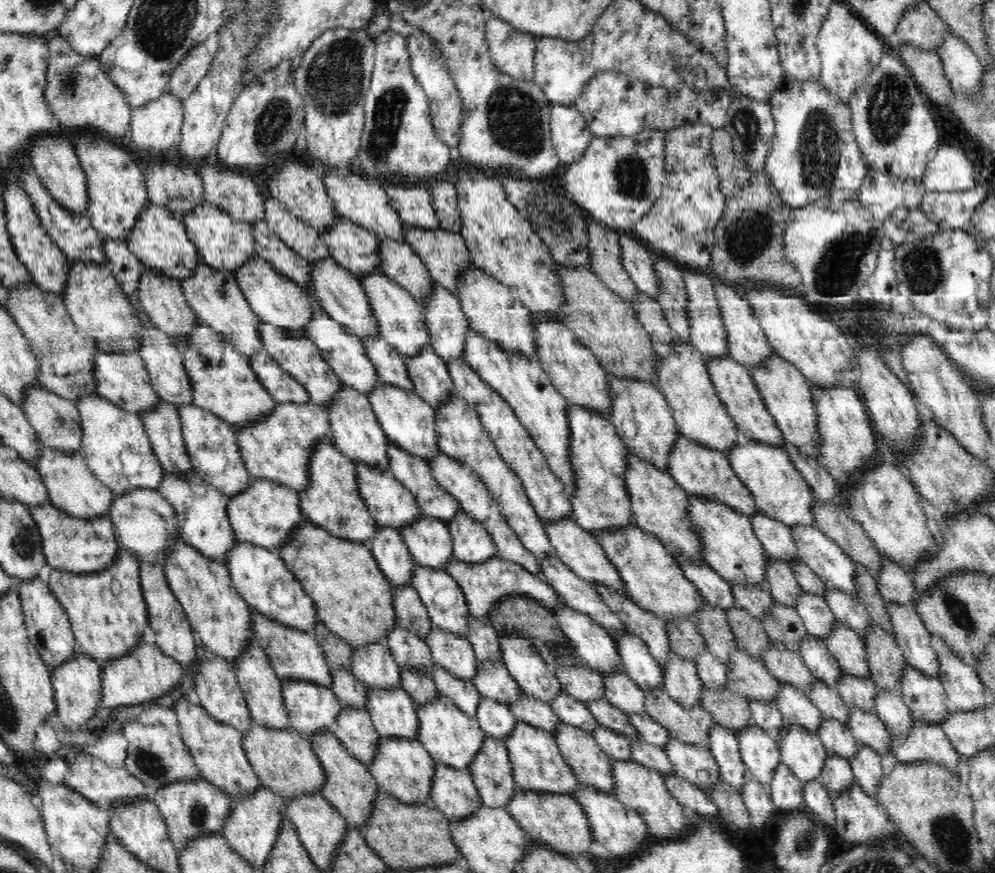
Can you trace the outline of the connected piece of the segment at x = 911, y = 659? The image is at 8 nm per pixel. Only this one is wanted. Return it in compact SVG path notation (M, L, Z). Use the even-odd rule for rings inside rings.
M887 602L886 611L894 627L894 637L907 664L932 677L940 676L935 636L925 627L914 606Z

